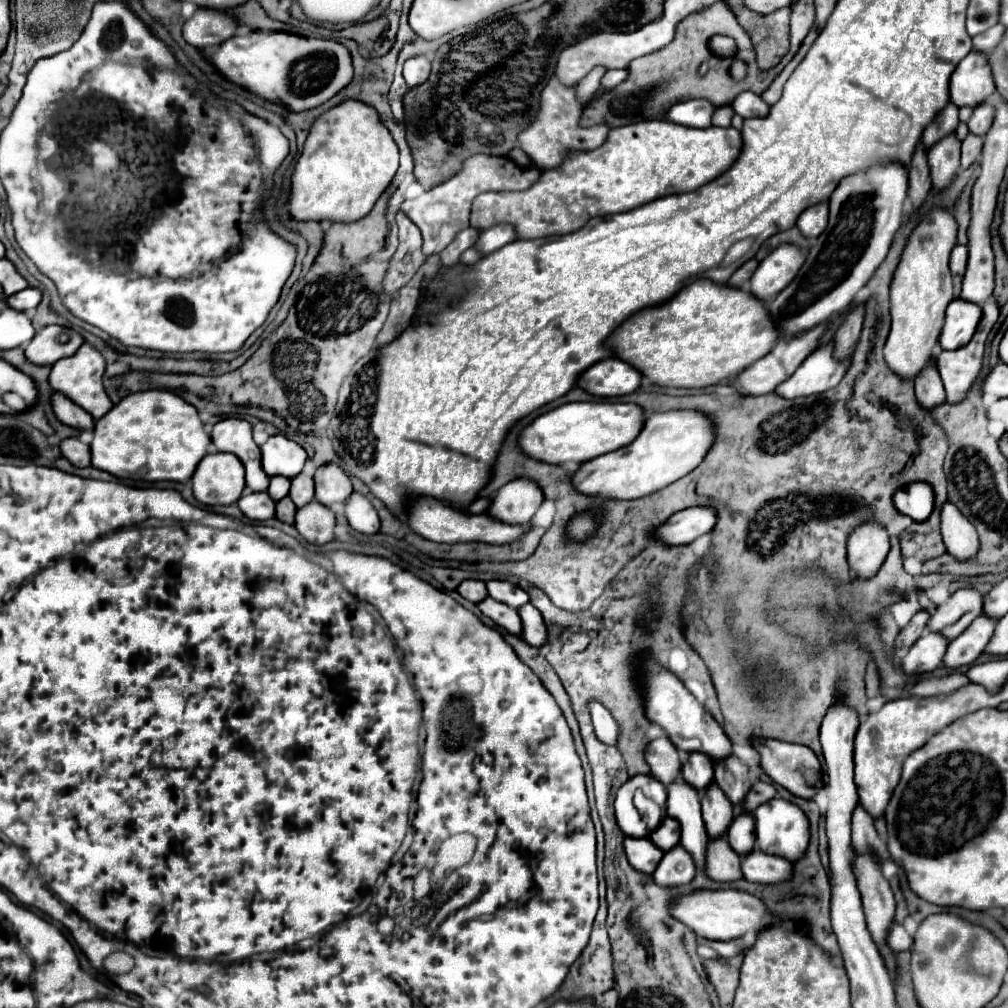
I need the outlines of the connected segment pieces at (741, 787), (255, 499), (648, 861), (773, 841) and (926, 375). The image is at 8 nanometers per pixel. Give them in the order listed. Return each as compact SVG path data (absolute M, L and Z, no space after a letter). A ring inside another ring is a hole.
M732 755L714 765L714 781L730 799L734 809L738 813L744 813L744 797L752 789L752 783L748 779L748 767Z
M250 493L250 495L244 495L238 501L238 507L242 509L242 513L248 519L254 519L254 521L272 519L274 513L276 513L276 503L270 499L268 493Z
M626 837L624 839L624 851L628 857L628 863L646 875L652 875L654 869L658 867L660 859L664 853L660 853L660 849L656 849L656 845L652 845L652 841L648 837L644 839L632 839Z
M772 799L760 805L756 811L752 811L752 815L756 819L756 849L758 851L784 857L790 863L796 863L800 861L800 857L804 857L810 843L810 823L798 805L784 799Z
M932 357L932 361L916 375L916 399L926 409L934 409L940 401L946 401L944 385L936 369L936 357Z

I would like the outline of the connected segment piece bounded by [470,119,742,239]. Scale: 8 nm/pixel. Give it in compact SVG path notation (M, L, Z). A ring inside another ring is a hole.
M638 121L636 125L624 125L620 129L610 129L608 139L594 151L576 151L568 155L568 161L560 165L560 169L542 171L540 179L532 189L522 193L482 193L472 203L470 225L472 229L484 231L500 223L508 223L514 227L518 239L542 239L550 235L566 235L582 229L592 217L604 217L612 213L632 211L644 203L654 199L696 191L708 181L716 179L724 173L742 149L740 131L734 127L708 127L694 129L676 125L670 121Z

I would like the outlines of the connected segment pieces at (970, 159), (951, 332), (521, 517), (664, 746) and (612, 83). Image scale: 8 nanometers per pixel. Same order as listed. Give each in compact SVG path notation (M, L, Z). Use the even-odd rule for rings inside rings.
M974 133L966 135L966 139L962 141L962 167L968 167L978 159L978 155L982 153L982 145L984 137L978 137Z
M954 299L946 309L946 319L940 333L940 347L954 351L968 345L980 317L982 317L982 309L978 305L962 299Z
M520 477L516 481L510 481L508 485L504 485L504 489L500 489L500 493L496 493L488 515L504 523L528 523L542 501L544 493L540 485L536 481Z
M662 737L662 739L650 741L644 751L644 757L646 757L646 763L650 765L652 777L656 777L664 787L678 781L682 759L678 749L670 743L670 739Z
M610 69L604 79L602 79L602 87L604 89L614 89L616 85L620 85L624 79L628 77L628 69Z

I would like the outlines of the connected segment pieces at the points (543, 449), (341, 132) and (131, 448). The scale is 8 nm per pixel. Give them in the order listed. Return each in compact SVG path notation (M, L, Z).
M582 401L560 405L538 419L534 419L520 437L520 447L530 457L552 463L586 463L608 451L630 445L642 431L646 421L644 409L636 403L610 403L610 401Z
M356 99L342 101L340 105L322 113L304 143L302 155L296 163L292 175L292 197L290 197L290 215L298 221L314 219L314 221L356 221L370 213L372 205L380 197L380 193L390 185L394 173L398 169L398 147L390 135L390 131L380 121L378 111L372 105L366 105Z
M154 389L124 397L96 421L90 447L92 465L118 479L186 483L194 475L196 465L208 455L210 443L196 407L170 391Z

